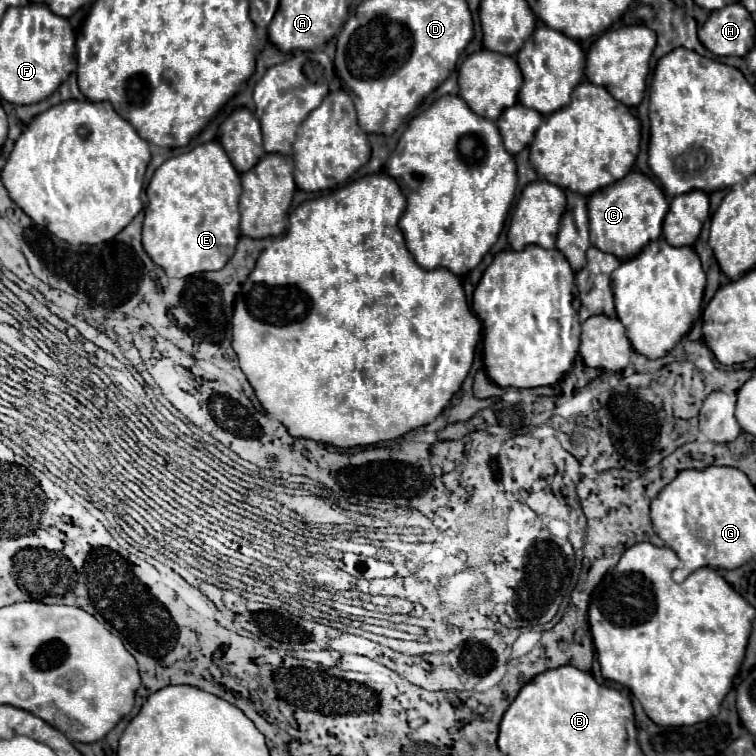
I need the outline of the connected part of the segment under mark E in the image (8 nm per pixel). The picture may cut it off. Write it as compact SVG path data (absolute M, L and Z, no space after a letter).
M212 140L184 152L180 156L168 158L152 176L146 196L146 218L142 226L142 244L146 254L164 268L164 272L172 278L186 278L198 272L220 270L234 254L236 242L240 238L240 214L238 214L238 198L242 192L241 175L234 170L232 162L226 158L222 146Z

